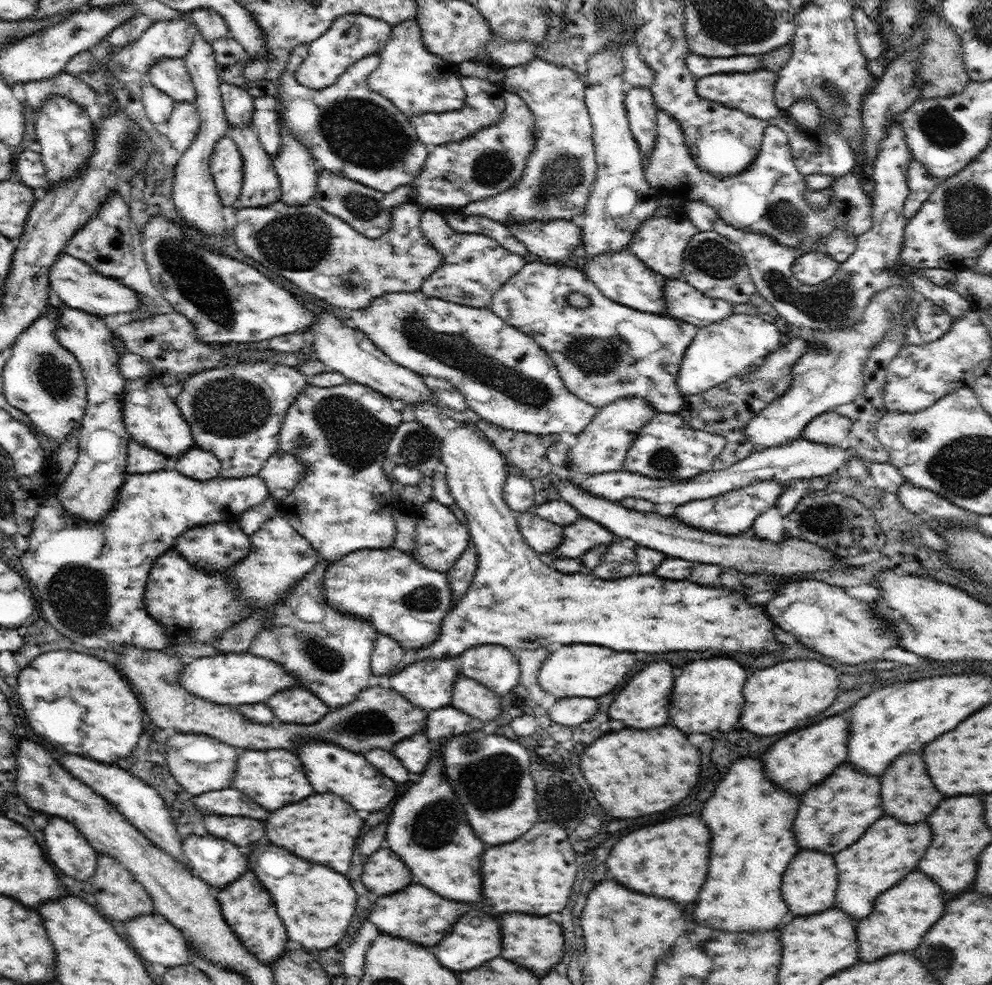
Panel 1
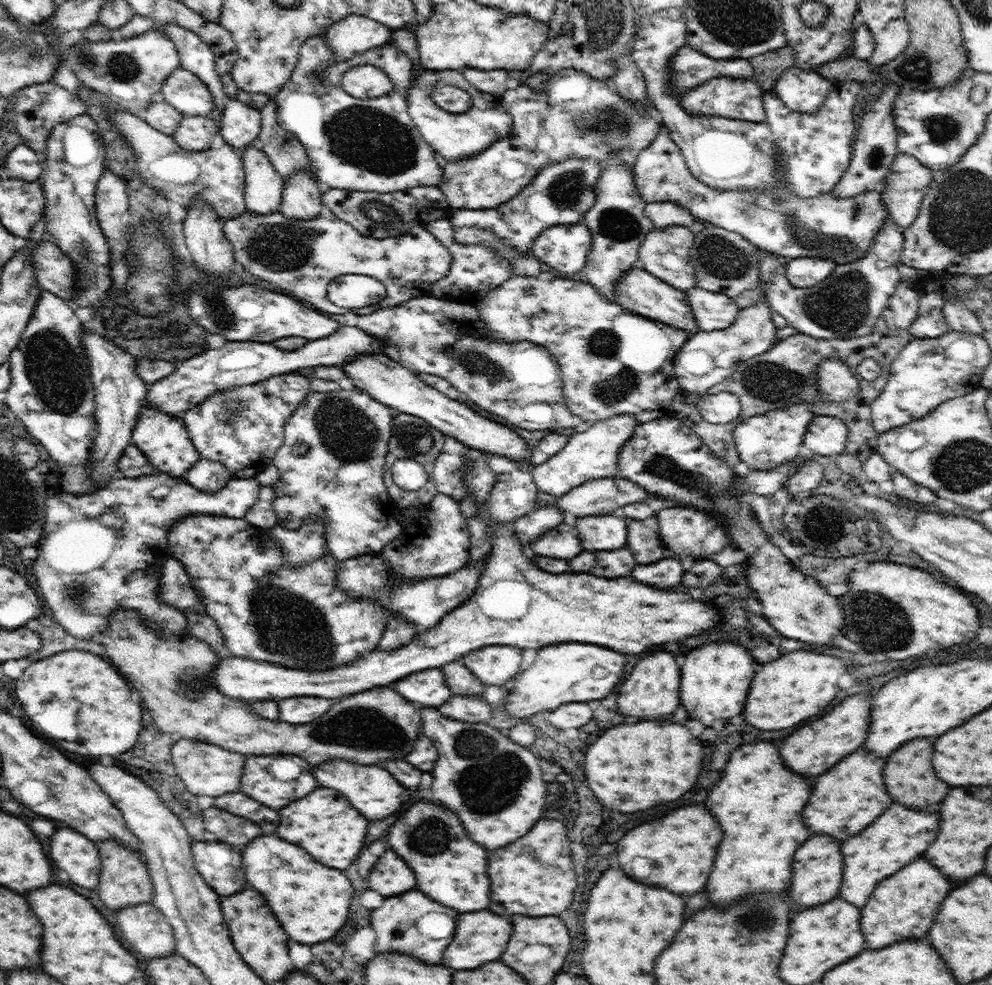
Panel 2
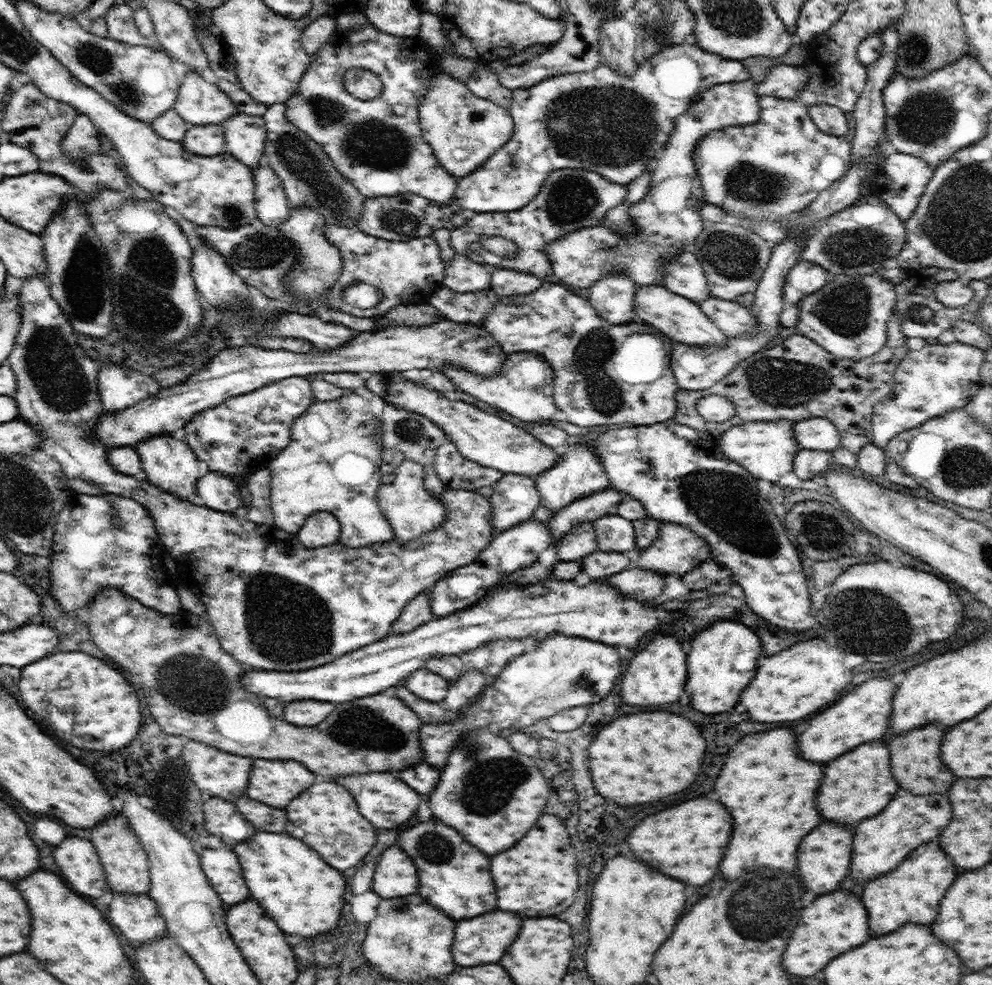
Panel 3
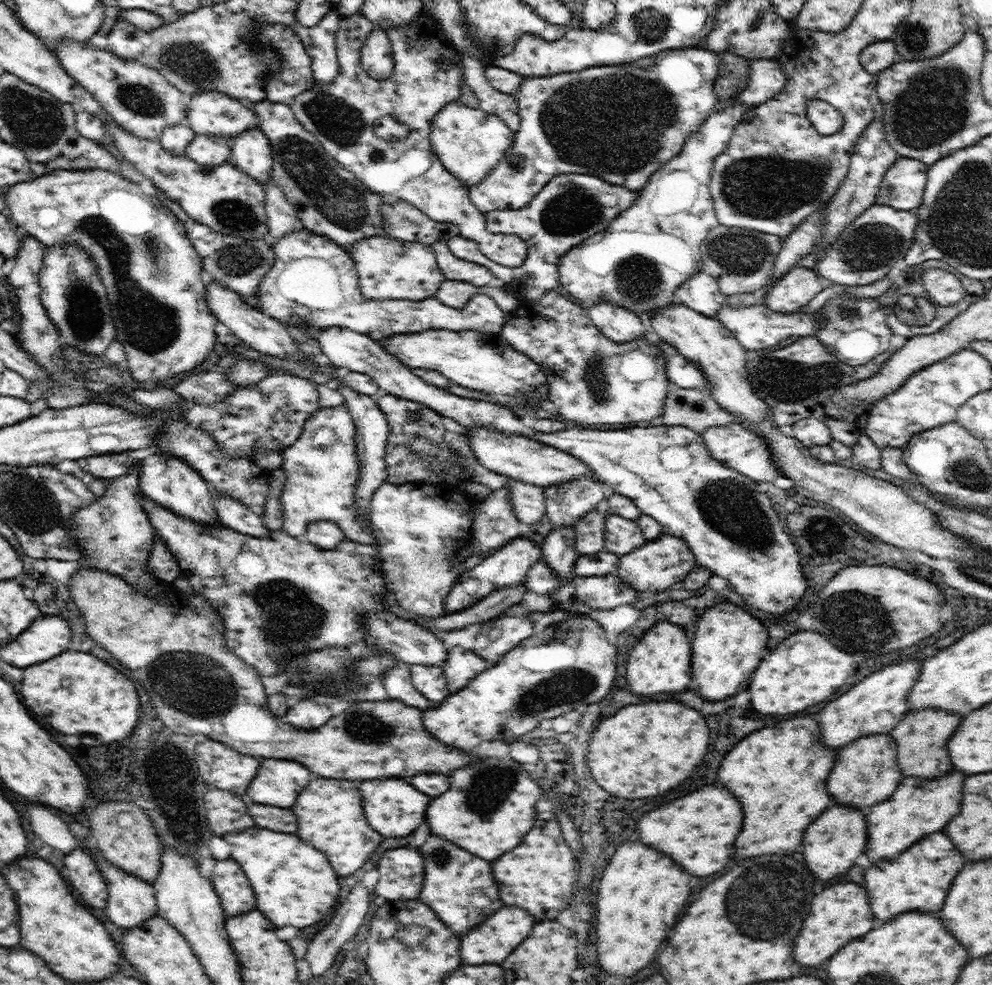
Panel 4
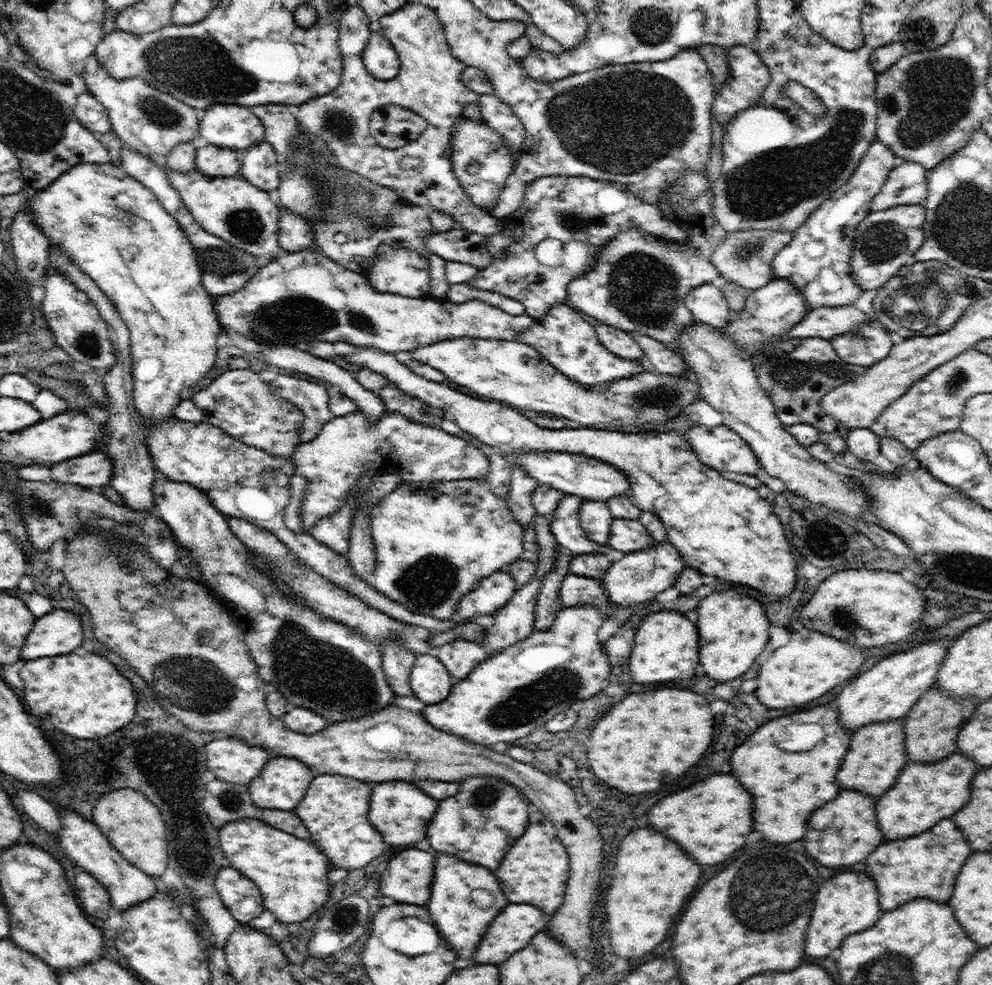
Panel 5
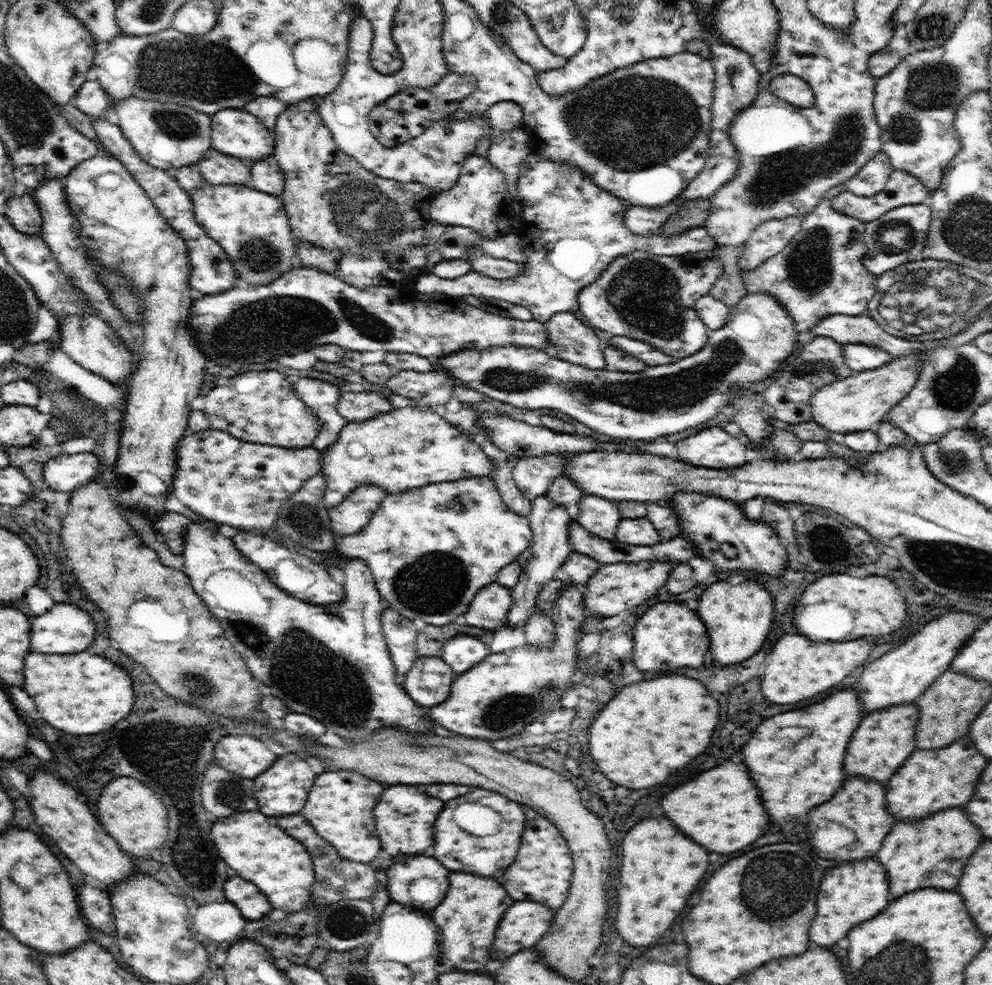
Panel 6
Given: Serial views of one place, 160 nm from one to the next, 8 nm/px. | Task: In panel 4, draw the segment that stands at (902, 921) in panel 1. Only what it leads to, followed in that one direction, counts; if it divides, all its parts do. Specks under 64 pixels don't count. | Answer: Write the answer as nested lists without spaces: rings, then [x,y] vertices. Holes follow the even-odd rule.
[[[933,832],[926,835],[914,846],[910,846],[898,855],[894,860],[882,860],[872,864],[866,870],[866,890],[868,900],[872,906],[872,912],[878,920],[890,920],[898,914],[912,910],[924,910],[924,912],[938,912],[944,906],[946,892],[952,886],[952,880],[964,866],[962,854],[956,850],[956,846],[950,842],[950,838],[944,832]]]

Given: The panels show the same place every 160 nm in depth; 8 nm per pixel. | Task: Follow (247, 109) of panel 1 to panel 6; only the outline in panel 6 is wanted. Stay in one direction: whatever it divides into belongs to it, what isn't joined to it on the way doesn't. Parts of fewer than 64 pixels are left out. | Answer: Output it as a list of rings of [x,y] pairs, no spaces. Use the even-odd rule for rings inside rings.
[[[271,154],[262,160],[252,162],[250,166],[249,187],[266,194],[280,197],[284,191],[283,170]]]

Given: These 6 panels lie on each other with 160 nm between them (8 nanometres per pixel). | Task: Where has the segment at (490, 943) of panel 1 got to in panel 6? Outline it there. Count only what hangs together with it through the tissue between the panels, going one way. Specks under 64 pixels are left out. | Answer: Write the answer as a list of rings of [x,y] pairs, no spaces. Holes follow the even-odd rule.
[[[514,902],[496,932],[496,940],[490,952],[494,960],[506,960],[508,956],[532,948],[549,932],[554,920],[554,910],[538,902]]]

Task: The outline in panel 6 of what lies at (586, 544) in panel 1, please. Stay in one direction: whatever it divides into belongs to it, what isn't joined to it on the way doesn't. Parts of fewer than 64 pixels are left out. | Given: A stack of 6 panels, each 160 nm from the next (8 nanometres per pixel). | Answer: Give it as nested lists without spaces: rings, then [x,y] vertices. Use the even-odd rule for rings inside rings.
[[[646,517],[623,518],[616,530],[615,539],[618,542],[634,546],[652,546],[660,543],[660,533],[652,523]]]

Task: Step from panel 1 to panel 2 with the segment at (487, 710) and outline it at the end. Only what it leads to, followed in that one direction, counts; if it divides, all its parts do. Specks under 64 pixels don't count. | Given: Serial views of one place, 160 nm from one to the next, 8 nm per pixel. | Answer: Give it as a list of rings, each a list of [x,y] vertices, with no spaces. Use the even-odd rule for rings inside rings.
[[[454,660],[441,667],[452,695],[474,697],[484,694],[485,690],[479,678],[461,660]]]

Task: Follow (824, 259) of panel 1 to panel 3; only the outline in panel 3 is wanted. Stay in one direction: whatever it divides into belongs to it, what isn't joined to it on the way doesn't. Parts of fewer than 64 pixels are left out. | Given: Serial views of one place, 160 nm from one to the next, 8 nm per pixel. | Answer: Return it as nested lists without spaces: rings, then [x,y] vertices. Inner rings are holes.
[[[804,260],[798,261],[787,274],[783,297],[787,305],[797,305],[809,294],[816,293],[828,282],[829,272]]]

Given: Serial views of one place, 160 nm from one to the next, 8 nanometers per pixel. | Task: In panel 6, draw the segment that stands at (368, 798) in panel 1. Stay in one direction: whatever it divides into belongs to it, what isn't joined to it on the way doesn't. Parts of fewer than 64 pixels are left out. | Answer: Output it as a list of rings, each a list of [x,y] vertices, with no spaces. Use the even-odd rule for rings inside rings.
[[[400,784],[388,786],[374,808],[374,818],[376,818],[378,836],[382,840],[382,848],[394,858],[404,854],[422,855],[426,848],[434,844],[434,822],[442,806],[444,806],[442,800],[432,796],[428,800],[428,794],[420,792],[416,786],[400,786]]]

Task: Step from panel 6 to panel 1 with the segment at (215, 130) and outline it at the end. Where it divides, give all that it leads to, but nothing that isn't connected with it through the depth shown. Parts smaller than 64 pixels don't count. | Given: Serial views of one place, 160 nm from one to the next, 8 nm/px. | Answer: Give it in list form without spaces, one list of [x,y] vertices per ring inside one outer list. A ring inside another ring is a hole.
[[[162,58],[149,68],[150,82],[175,101],[192,102],[197,99],[196,87],[183,58]]]

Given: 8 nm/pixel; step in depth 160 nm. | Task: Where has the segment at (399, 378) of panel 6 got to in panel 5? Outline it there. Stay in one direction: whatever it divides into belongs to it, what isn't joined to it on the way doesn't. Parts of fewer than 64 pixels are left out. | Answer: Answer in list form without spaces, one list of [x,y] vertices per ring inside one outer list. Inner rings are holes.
[[[390,382],[388,386],[381,389],[379,396],[384,402],[386,414],[398,413],[406,420],[416,422],[416,424],[424,424],[424,426],[440,427],[444,420],[442,409],[430,407],[419,401],[418,398],[404,394],[396,386],[392,386]]]

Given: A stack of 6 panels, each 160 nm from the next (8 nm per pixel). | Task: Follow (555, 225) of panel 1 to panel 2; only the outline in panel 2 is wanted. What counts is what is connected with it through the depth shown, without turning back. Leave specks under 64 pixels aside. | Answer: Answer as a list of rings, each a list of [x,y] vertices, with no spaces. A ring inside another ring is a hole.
[[[586,223],[556,225],[543,230],[532,247],[534,256],[551,266],[557,274],[572,277],[586,266],[593,241]]]

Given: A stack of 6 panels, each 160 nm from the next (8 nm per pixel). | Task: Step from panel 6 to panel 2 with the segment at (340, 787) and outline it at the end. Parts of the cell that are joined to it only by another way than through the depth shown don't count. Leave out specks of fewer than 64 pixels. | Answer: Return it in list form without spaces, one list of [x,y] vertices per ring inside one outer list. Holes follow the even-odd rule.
[[[316,788],[312,794],[292,802],[278,814],[280,814],[280,826],[276,834],[296,846],[302,846],[314,860],[330,868],[346,870],[348,866],[354,864],[354,860],[364,848],[368,820],[362,818],[362,814],[358,814],[358,810],[354,810],[350,802],[342,798],[342,794],[338,794],[336,790]]]

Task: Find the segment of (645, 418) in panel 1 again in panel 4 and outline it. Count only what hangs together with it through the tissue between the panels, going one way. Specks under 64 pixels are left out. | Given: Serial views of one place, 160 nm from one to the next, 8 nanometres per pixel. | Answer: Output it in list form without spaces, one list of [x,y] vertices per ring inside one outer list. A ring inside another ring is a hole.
[[[581,476],[572,482],[545,488],[546,516],[553,529],[568,529],[604,498],[603,482],[593,476]]]

